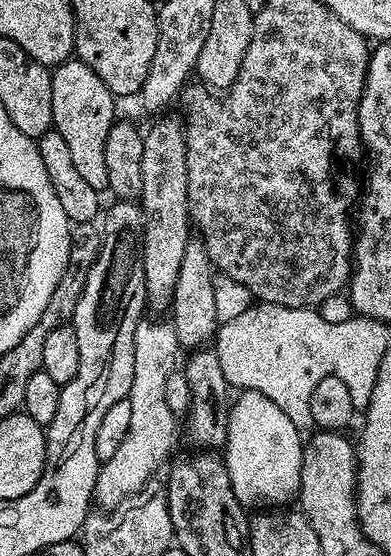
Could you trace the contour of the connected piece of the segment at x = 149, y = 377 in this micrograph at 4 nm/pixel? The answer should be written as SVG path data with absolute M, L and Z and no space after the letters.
M169 321L139 322L134 337L134 379L128 395L132 404L128 436L124 436L120 448L116 448L112 460L101 463L94 485L93 501L97 505L99 502L103 511L109 512L124 499L137 494L155 477L154 470L160 469L162 465L163 469L171 457L176 419L172 408L168 408L168 400L164 400L164 384L179 365L178 354L180 355L178 337Z

